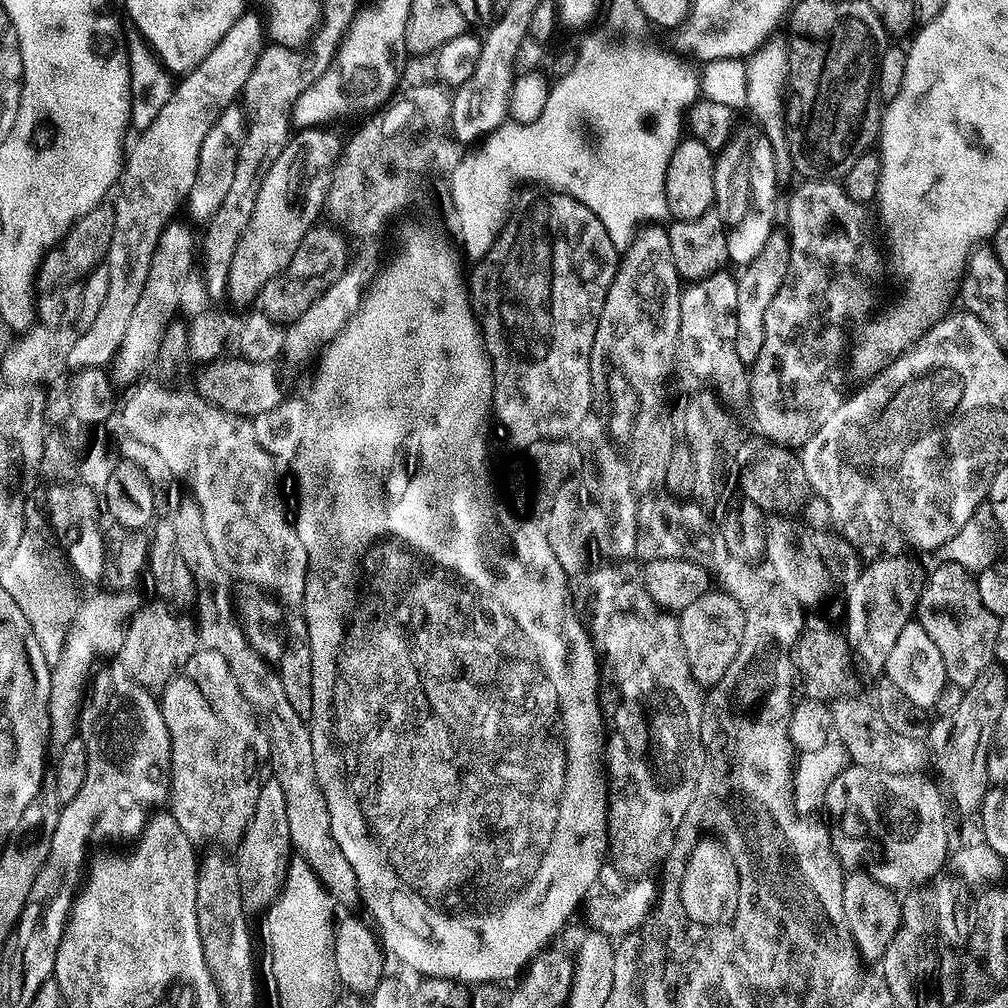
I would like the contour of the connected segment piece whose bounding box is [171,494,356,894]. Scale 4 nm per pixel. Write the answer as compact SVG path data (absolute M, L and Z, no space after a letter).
M191 494L181 495L174 515L171 517L174 526L174 534L178 541L178 550L182 553L182 558L186 561L186 567L190 569L190 574L194 574L194 586L196 587L196 607L195 621L197 631L200 634L200 648L209 648L222 658L230 666L230 674L234 674L234 682L238 682L238 690L246 698L246 702L253 710L253 713L262 725L262 732L268 735L268 756L272 759L272 772L275 782L282 786L282 795L286 797L286 822L290 826L290 838L292 839L292 848L297 852L299 859L305 860L314 870L316 875L325 888L333 894L339 892L356 892L356 879L352 873L350 865L344 861L344 855L336 849L335 842L332 841L332 831L330 830L330 816L326 810L326 802L316 778L314 770L314 752L312 750L312 739L310 738L310 727L290 706L290 701L286 699L284 687L282 687L282 678L279 671L250 646L248 634L240 624L240 619L236 617L234 611L234 580L229 572L222 570L221 563L218 562L217 555L214 554L214 546L210 544L210 538L206 534L206 518L202 518L202 506L198 504L195 496Z

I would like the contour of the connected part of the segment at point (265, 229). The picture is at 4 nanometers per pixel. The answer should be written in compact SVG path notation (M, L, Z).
M328 126L302 128L289 136L282 154L270 166L266 178L262 178L258 198L254 198L254 214L250 214L250 222L230 262L227 295L230 300L232 296L234 303L248 304L251 300L253 303L266 282L288 265L302 238L321 219L328 202L332 172L342 155L342 140L330 129Z

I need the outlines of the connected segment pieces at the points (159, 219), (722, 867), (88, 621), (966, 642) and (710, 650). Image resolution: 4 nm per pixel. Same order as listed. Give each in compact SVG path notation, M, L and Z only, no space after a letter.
M246 10L238 18L238 22L234 22L234 26L226 30L222 42L218 42L218 46L214 46L214 50L210 50L210 54L206 54L206 58L202 58L202 62L198 62L194 70L185 72L179 77L180 82L178 80L173 87L166 106L158 110L158 118L154 118L154 122L150 122L146 130L138 133L135 137L137 140L133 144L131 141L122 164L122 175L118 181L118 191L115 193L116 200L114 199L116 217L114 238L110 238L106 257L106 267L110 274L106 298L94 322L90 322L90 326L77 335L74 347L70 350L69 369L104 368L115 361L122 346L122 338L126 338L126 325L130 323L130 317L134 314L134 306L138 306L138 298L142 298L142 286L146 284L146 274L150 272L150 262L158 238L173 217L171 215L176 207L179 204L181 207L194 186L194 178L198 174L198 150L202 150L202 141L206 139L206 134L210 134L210 126L218 122L218 114L222 114L222 110L226 110L231 104L237 103L246 86L246 78L250 78L256 60L265 51L266 28L262 23L262 16L252 10Z
M706 836L706 837L703 837L702 839L698 840L696 842L696 844L694 844L689 849L689 852L687 853L686 859L688 859L688 860L686 862L684 872L683 872L683 874L680 874L680 877L679 877L679 881L680 881L679 896L680 896L680 900L682 902L684 914L686 915L686 918L689 921L689 923L699 924L699 925L705 926L707 928L712 928L712 927L721 925L721 924L718 924L718 923L720 923L722 921L724 921L724 923L726 921L729 921L732 918L732 916L734 916L735 913L736 913L736 906L737 906L737 870L733 866L732 859L729 857L727 849L724 847L723 844L721 844L719 839L716 839L716 838L713 838L713 837L710 837L710 836Z
M103 590L97 596L88 596L79 601L76 609L76 617L72 619L72 624L68 627L68 633L64 639L64 649L60 656L55 657L51 665L52 685L50 686L50 702L48 703L48 713L50 714L50 734L48 735L48 747L53 753L60 752L70 742L78 732L78 719L80 716L80 705L83 701L88 674L92 668L92 662L96 656L108 656L119 653L124 641L124 630L132 615L140 607L142 600L132 590Z
M937 563L937 568L928 576L928 581L923 581L918 592L916 601L915 619L930 634L934 646L938 646L938 654L942 654L942 666L946 666L946 678L949 684L957 684L965 689L978 679L978 674L982 674L987 668L993 667L994 642L998 638L998 626L1001 617L990 614L986 606L982 606L982 598L978 598L978 586L976 576L967 572L962 566L957 564Z
M709 590L696 598L678 613L682 650L686 650L686 662L690 662L690 674L702 686L711 686L726 674L730 662L738 654L738 646L742 646L742 630L744 629L744 611L742 606L723 590Z

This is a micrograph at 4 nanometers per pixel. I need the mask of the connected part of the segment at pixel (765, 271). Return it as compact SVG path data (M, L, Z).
M780 230L773 231L770 238L766 238L766 246L762 248L758 258L745 265L739 273L736 285L738 286L738 358L745 366L751 366L762 350L762 342L766 338L766 309L770 302L774 302L774 294L782 286L782 278L786 278L788 269L788 240L785 233Z

